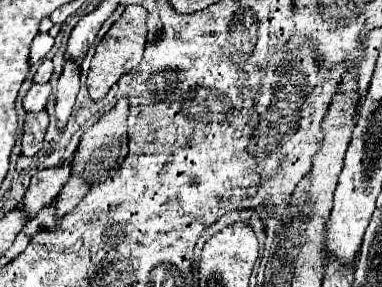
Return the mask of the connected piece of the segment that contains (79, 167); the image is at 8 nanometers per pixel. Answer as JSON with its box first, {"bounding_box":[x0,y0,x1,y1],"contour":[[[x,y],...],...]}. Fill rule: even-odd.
{"bounding_box":[55,99,129,219],"contour":[[[119,99],[117,105],[109,113],[105,113],[95,125],[91,125],[83,133],[79,147],[75,151],[75,157],[71,161],[71,169],[73,169],[71,177],[55,199],[57,219],[63,219],[65,213],[77,207],[77,203],[83,201],[83,197],[89,193],[93,183],[105,181],[109,175],[113,175],[121,167],[123,159],[127,157],[127,115],[129,115],[129,103],[127,99]]]}

